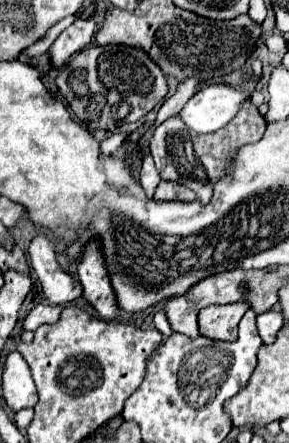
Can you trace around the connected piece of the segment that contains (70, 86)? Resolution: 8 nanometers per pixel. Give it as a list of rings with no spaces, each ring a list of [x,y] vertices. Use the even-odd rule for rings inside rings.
[[[89,45],[71,55],[61,67],[57,87],[89,131],[115,131],[121,123],[133,123],[145,117],[167,95],[167,77],[143,49],[127,45]]]

